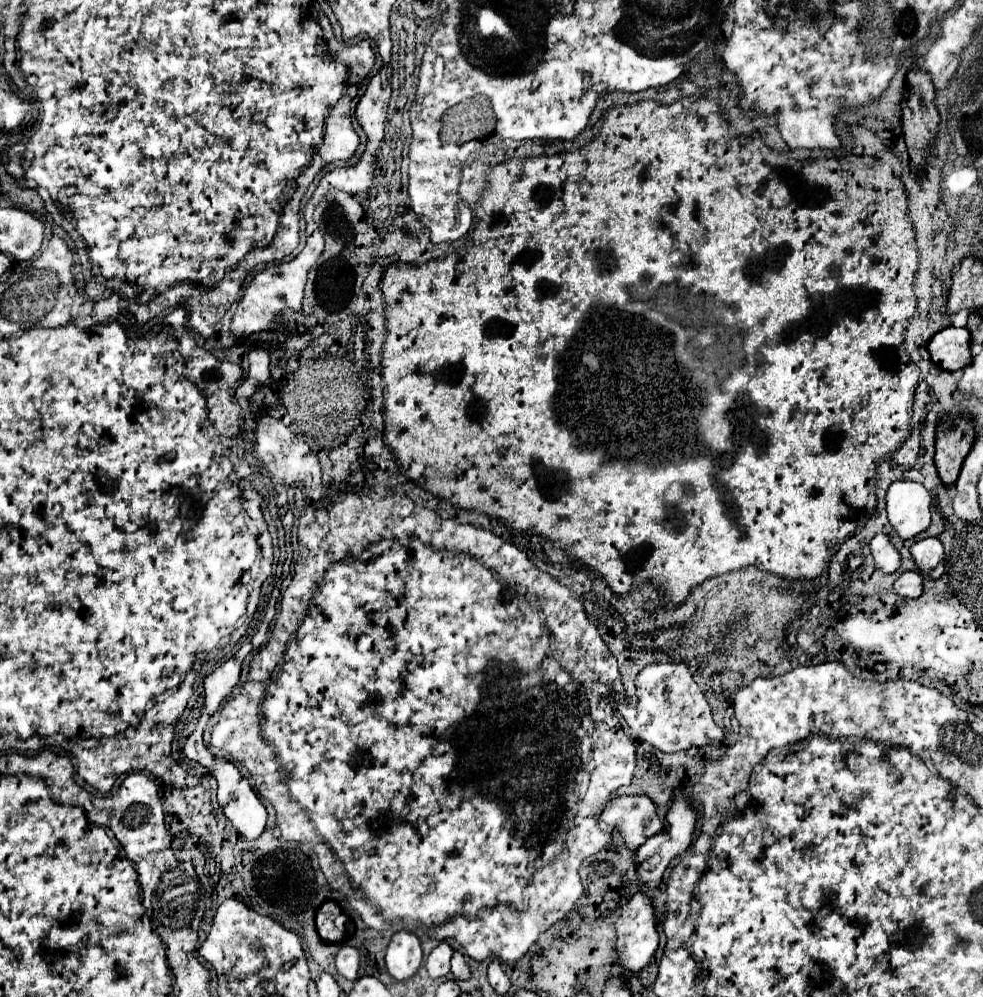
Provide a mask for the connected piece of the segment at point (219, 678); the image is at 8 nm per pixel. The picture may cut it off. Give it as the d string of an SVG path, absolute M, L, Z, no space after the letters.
M224 663L216 671L212 671L204 679L204 689L206 689L204 705L220 705L224 697L232 693L238 679L240 679L240 665L228 667L228 663Z

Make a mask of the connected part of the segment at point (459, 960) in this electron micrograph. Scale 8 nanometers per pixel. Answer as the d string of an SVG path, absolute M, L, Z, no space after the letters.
M454 953L454 957L452 957L452 975L456 979L470 979L470 969L468 969L462 953Z

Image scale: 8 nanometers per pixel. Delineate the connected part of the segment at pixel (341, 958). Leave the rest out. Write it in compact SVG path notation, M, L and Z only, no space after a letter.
M342 945L336 953L336 969L350 981L358 979L358 961L358 951L350 945Z

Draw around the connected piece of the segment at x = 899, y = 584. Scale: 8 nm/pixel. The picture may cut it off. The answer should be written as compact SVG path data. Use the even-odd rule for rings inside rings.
M918 571L902 573L894 583L894 591L902 597L918 597L922 593L922 575Z

